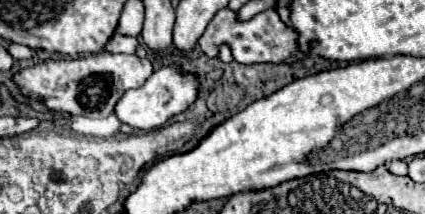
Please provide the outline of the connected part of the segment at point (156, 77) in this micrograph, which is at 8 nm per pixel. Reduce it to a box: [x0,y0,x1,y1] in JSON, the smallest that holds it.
[115,65,197,131]

